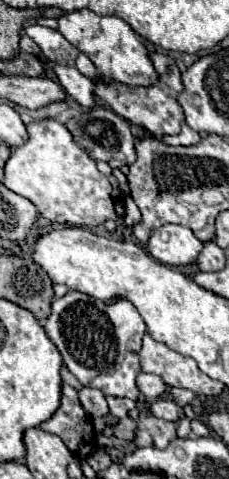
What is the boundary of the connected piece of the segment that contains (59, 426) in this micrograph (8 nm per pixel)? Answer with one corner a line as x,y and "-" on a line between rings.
63,384
59,410
39,428
59,436
65,446
79,458
85,458
91,452
91,420
79,402
77,390
67,384

